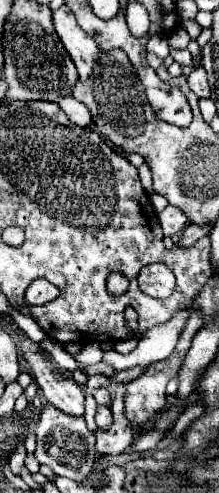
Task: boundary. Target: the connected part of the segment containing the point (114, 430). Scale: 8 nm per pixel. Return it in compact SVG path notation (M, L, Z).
M128 383L117 384L115 398L111 404L115 423L111 425L111 429L95 433L95 437L97 437L97 453L101 453L101 455L119 455L133 441L133 429L127 423L127 417L125 417L124 413L124 396Z

